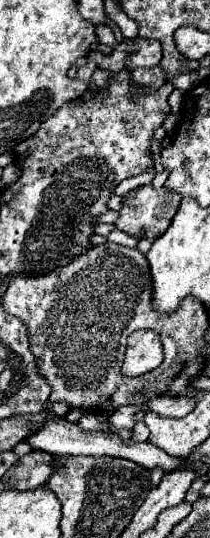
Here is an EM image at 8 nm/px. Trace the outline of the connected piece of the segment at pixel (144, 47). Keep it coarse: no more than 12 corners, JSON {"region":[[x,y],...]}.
{"region":[[133,38],[131,70],[157,66],[163,58],[161,42]]}

